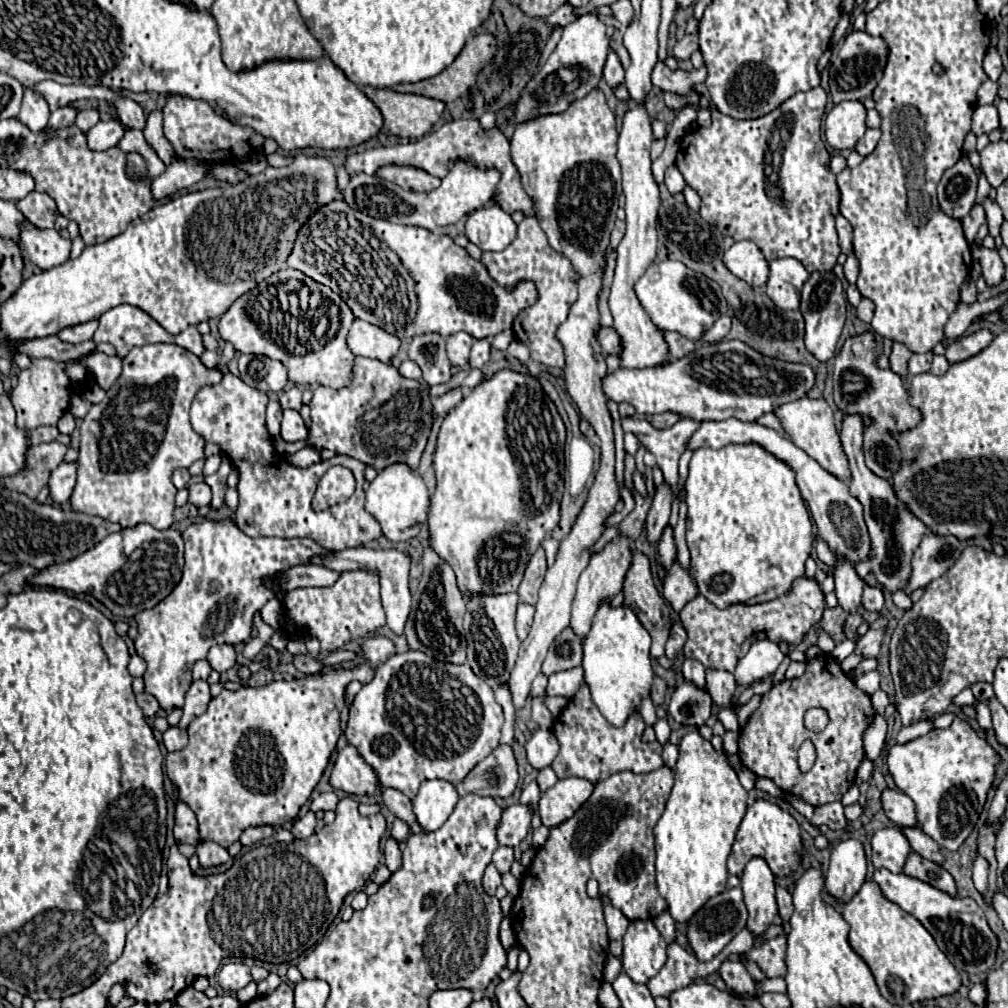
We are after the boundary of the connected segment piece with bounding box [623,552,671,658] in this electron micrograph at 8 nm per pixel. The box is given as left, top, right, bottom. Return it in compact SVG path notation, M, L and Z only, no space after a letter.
M633 552L633 564L625 576L625 606L629 606L639 622L651 634L651 656L659 658L665 654L665 644L671 630L671 618L667 602L659 596L653 586L647 556Z

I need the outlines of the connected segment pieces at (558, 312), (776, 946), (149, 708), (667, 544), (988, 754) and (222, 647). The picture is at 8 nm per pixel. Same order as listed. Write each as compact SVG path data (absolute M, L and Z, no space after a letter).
M523 218L517 224L517 236L515 240L501 252L483 252L481 262L487 266L489 274L505 288L513 288L519 280L535 280L537 290L539 290L539 300L533 304L533 308L527 308L517 316L517 326L521 330L517 336L529 346L531 358L549 366L549 368L565 368L565 354L561 348L561 342L557 342L557 328L561 322L567 320L569 308L577 300L577 282L579 282L579 272L573 272L573 264L561 254L555 252L549 242L545 232L541 230L537 218Z
M779 934L773 940L767 940L761 948L751 948L749 954L745 954L749 960L757 962L759 968L767 978L783 976L785 974L785 934Z
M147 692L137 694L137 704L145 712L145 716L157 716L159 714L159 702L153 694L147 694Z
M667 526L661 540L659 540L659 554L661 554L661 562L665 568L669 568L669 564L675 560L675 542L673 542L673 530Z
M955 718L949 728L939 730L933 728L929 734L915 738L907 744L895 744L891 746L887 754L887 768L893 776L895 786L905 792L917 806L917 820L921 824L921 830L929 834L941 848L945 850L957 850L965 838L975 828L979 814L985 806L987 792L993 786L997 766L1001 764L1001 756L995 752L995 748L985 740L985 736L969 726L967 720Z
M217 644L217 646L213 646L209 650L207 660L209 660L209 664L211 664L213 670L225 672L225 670L229 670L229 668L235 666L237 652L235 652L235 648L231 644Z

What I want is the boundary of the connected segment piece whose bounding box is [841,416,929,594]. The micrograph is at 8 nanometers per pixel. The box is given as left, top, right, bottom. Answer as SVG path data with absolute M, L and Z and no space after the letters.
M845 416L843 430L841 430L841 442L843 442L845 454L849 458L851 474L853 474L849 482L849 490L863 506L865 524L869 528L869 538L871 538L869 556L861 560L855 568L861 578L865 578L871 572L877 578L877 582L883 586L883 590L893 594L897 590L905 590L905 586L909 584L913 552L917 550L921 538L927 534L929 528L911 512L911 508L905 502L897 498L893 486L887 480L873 476L873 472L865 468L865 462L861 456L861 428L863 424L857 420L857 416Z

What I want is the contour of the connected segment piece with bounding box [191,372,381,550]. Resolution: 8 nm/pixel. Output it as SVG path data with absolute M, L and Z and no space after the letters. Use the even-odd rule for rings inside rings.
M223 372L221 384L201 388L191 404L191 424L195 432L205 436L207 442L215 442L241 474L237 486L239 506L235 510L235 522L239 530L245 532L247 536L279 536L279 538L309 536L329 550L355 548L379 538L381 536L379 522L363 508L365 464L353 460L351 456L335 456L331 460L321 460L319 464L313 464L309 468L291 466L283 456L277 456L273 452L273 440L265 428L267 402L269 400L265 392L247 386L241 378L233 376L231 372ZM337 464L353 472L357 480L355 496L319 514L305 514L311 510L311 498L315 494L317 482L331 466Z

